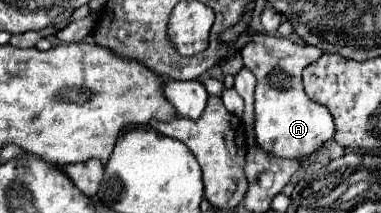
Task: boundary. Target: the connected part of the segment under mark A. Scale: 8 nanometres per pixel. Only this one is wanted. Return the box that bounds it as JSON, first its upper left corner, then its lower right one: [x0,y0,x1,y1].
[242,29,334,159]

